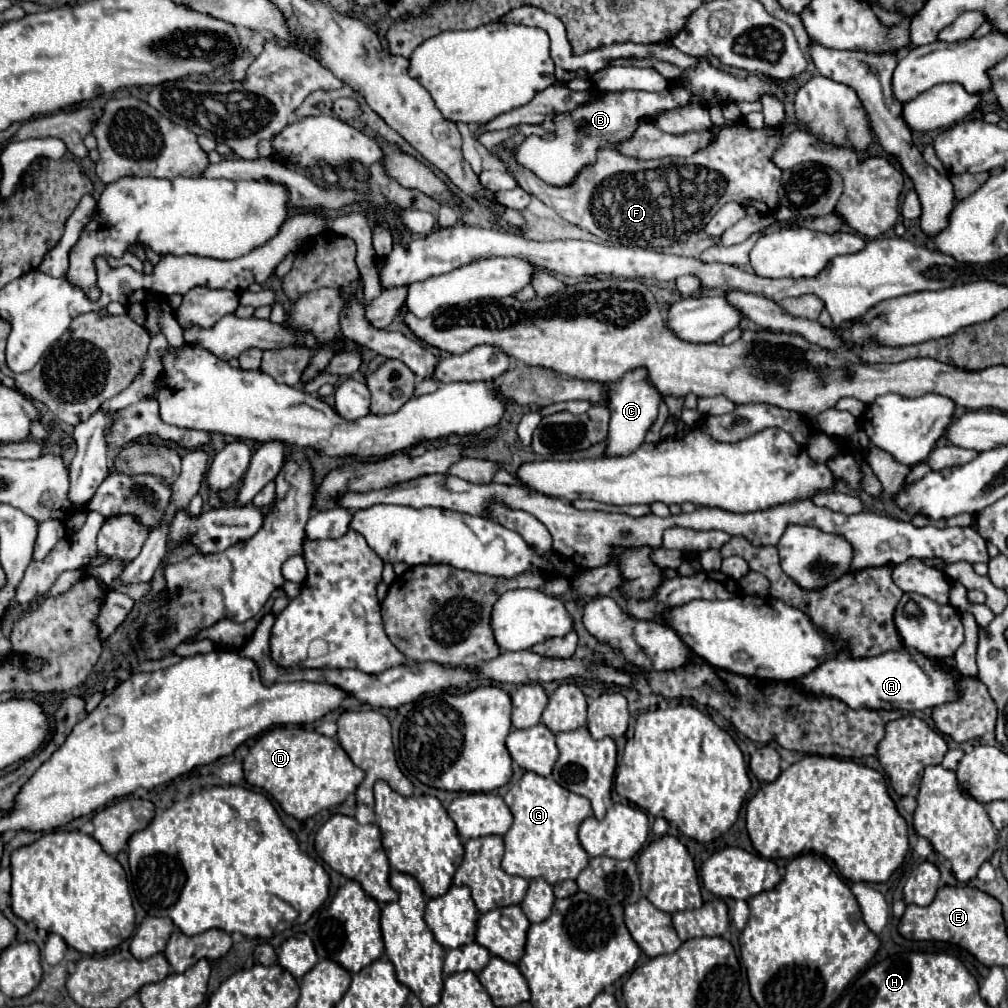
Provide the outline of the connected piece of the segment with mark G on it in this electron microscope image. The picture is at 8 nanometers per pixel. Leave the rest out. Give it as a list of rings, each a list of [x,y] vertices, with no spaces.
[[[525,772],[523,778],[505,794],[505,804],[513,814],[513,826],[503,836],[503,870],[525,880],[545,878],[549,884],[575,880],[589,862],[587,852],[579,844],[577,830],[579,824],[591,816],[591,802],[561,788],[551,778],[539,776],[535,772]]]

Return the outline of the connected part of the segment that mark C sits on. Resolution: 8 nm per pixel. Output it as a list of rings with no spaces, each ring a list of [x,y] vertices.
[[[637,366],[617,382],[603,384],[603,392],[607,392],[607,408],[611,410],[611,422],[609,422],[609,436],[607,436],[607,450],[605,454],[631,454],[635,448],[643,444],[643,438],[651,424],[657,418],[661,394],[651,384],[649,372],[643,366]]]

